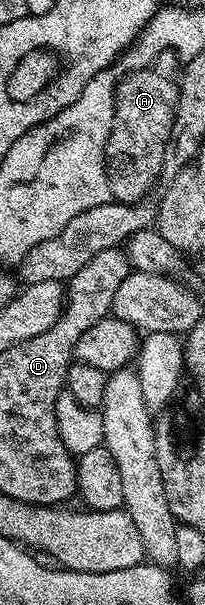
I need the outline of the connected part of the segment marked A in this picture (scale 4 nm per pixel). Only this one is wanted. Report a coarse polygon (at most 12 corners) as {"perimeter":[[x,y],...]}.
{"perimeter":[[141,67],[116,91],[104,146],[112,200],[162,174],[180,90]]}

